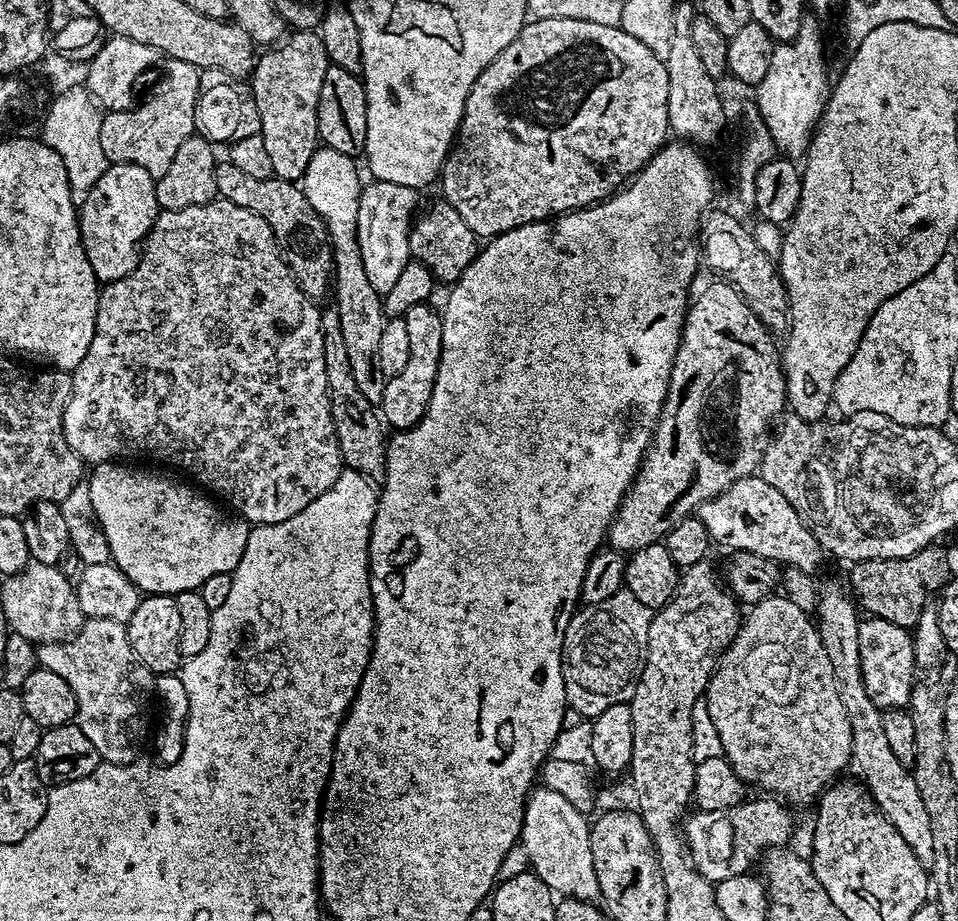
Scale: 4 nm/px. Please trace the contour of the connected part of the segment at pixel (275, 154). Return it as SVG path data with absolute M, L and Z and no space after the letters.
M296 30L287 38L281 39L275 46L256 61L256 69L250 77L250 87L254 94L254 102L260 115L260 137L266 142L266 150L270 154L270 162L274 162L273 177L278 180L300 182L306 174L307 163L318 149L318 98L322 94L322 82L326 78L326 70L330 66L326 46L322 38L312 30Z

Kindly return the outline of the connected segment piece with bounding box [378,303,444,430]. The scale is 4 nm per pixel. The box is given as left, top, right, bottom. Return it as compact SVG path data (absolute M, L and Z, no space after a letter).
M431 303L410 306L402 319L406 322L406 331L410 337L410 358L402 369L402 374L388 377L386 394L378 406L385 425L392 430L413 428L426 414L430 406L430 396L434 394L434 382L438 378L438 366L442 358L442 322L443 315L432 309Z

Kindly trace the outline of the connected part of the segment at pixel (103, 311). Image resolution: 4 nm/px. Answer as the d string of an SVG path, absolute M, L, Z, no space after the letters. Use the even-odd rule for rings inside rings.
M219 198L211 200L208 204L186 206L169 212L161 211L157 215L156 221L152 223L152 229L149 230L148 237L143 242L140 260L134 266L134 270L130 270L130 274L126 274L126 278L107 281L100 288L100 297L96 307L94 342L90 342L90 350L86 350L86 358L82 358L82 362L78 362L76 371L71 373L72 393L70 394L70 402L66 402L66 410L64 411L64 437L66 442L70 442L70 450L74 450L74 454L78 454L85 465L88 466L120 462L125 458L132 458L128 456L136 455L149 456L150 459L161 460L164 464L173 464L174 467L181 468L184 472L189 472L193 476L191 479L197 485L207 489L209 493L215 494L217 497L225 496L226 499L232 500L233 506L231 505L231 507L252 526L257 524L277 524L278 522L286 522L286 518L294 518L294 514L306 510L306 506L310 506L310 502L314 502L314 498L326 494L326 490L333 488L338 482L340 473L345 471L346 468L343 456L340 453L339 440L333 433L331 398L327 386L326 358L324 357L320 313L321 309L296 285L296 280L292 276L291 270L288 269L288 263L285 262L280 251L280 245L276 243L276 236L272 232L272 227L258 213L246 210L242 206L234 206L234 202Z

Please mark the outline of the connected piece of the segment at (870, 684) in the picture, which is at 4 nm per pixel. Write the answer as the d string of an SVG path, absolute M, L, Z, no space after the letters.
M869 615L861 619L858 630L859 654L862 658L863 678L866 682L866 692L881 710L889 708L909 707L912 687L918 675L913 633L907 628L884 621L880 617Z

